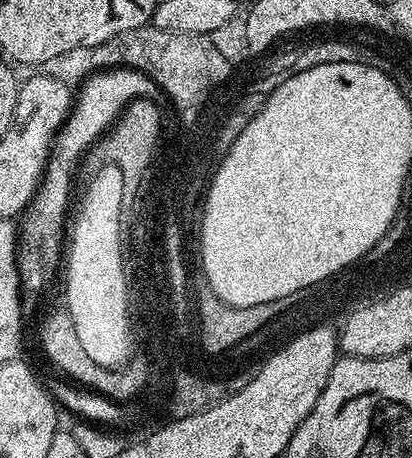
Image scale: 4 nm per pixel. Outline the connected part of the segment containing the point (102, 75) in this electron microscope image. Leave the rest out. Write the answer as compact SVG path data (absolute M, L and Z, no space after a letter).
M105 69L99 73L90 74L82 82L76 96L73 98L72 108L70 114L66 116L66 122L62 124L60 131L54 137L54 147L52 150L54 193L44 194L45 192L43 192L20 217L20 228L18 229L18 283L21 289L20 296L22 298L23 314L30 315L30 312L41 303L41 289L53 279L54 272L57 269L59 272L60 266L63 264L64 238L68 233L68 214L72 209L70 196L74 193L74 168L77 167L78 169L83 164L83 158L86 156L87 150L106 135L107 130L114 125L115 121L118 120L118 117L128 108L130 103L142 98L146 98L147 101L160 101L163 96L161 87L155 81L148 79L148 75L144 75L135 69Z

